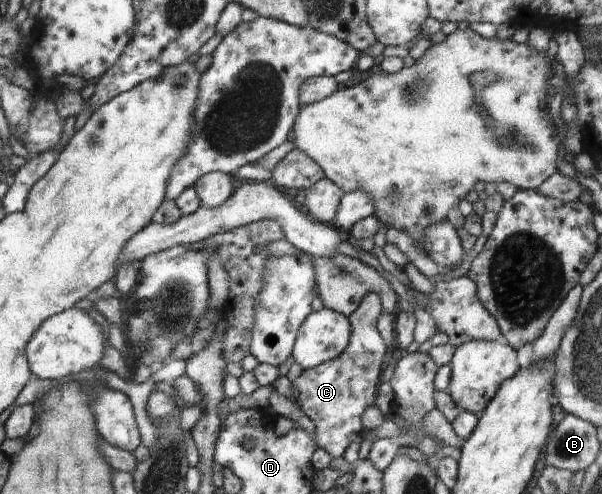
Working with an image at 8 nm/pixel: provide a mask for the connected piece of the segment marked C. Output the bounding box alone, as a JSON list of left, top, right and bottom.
[291,291,387,459]

